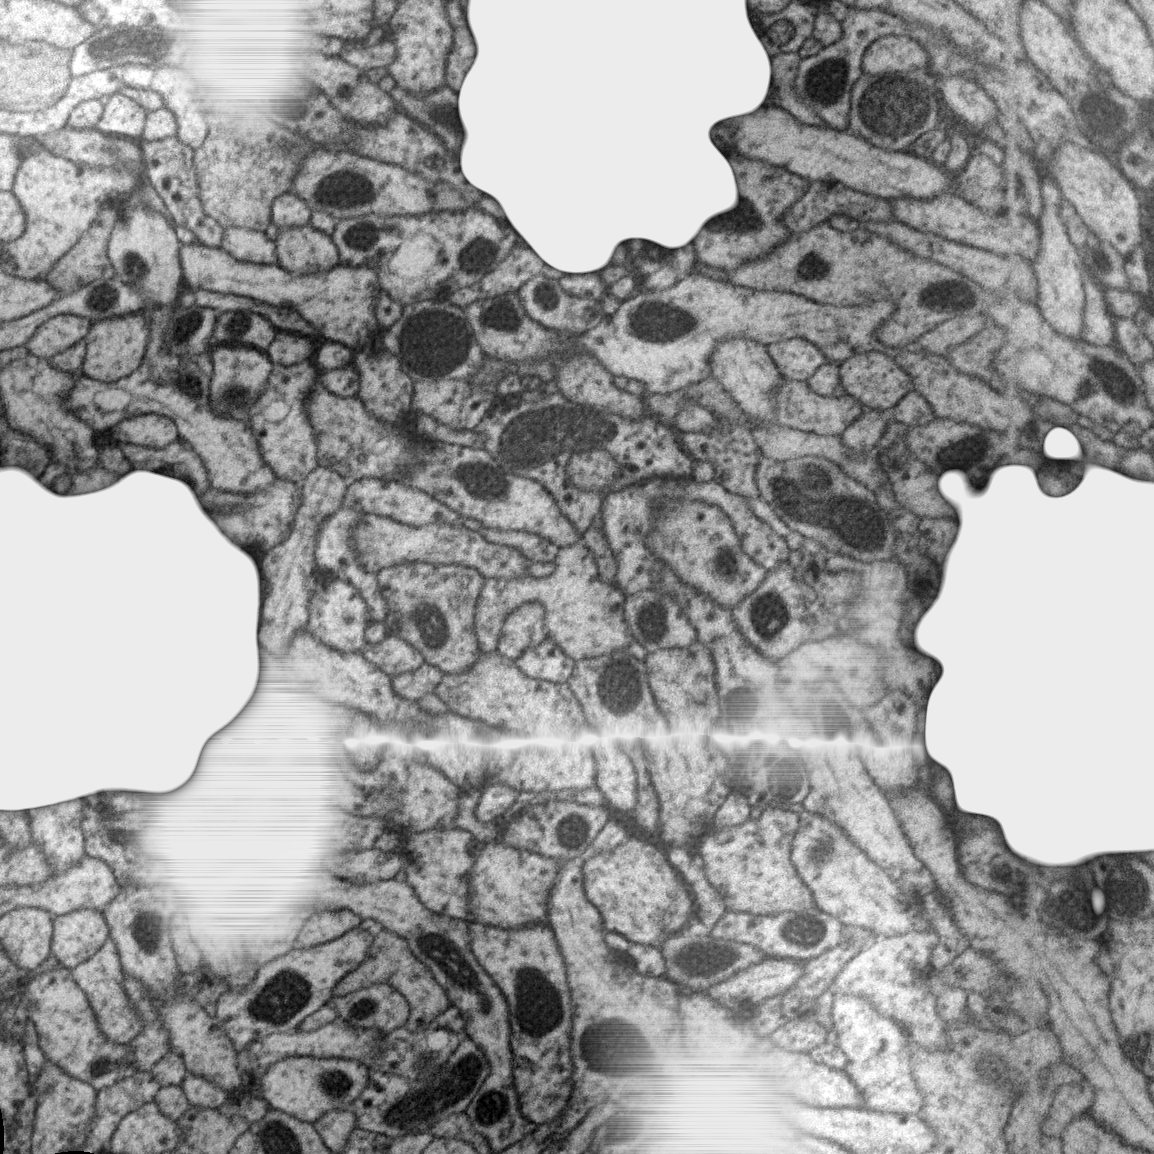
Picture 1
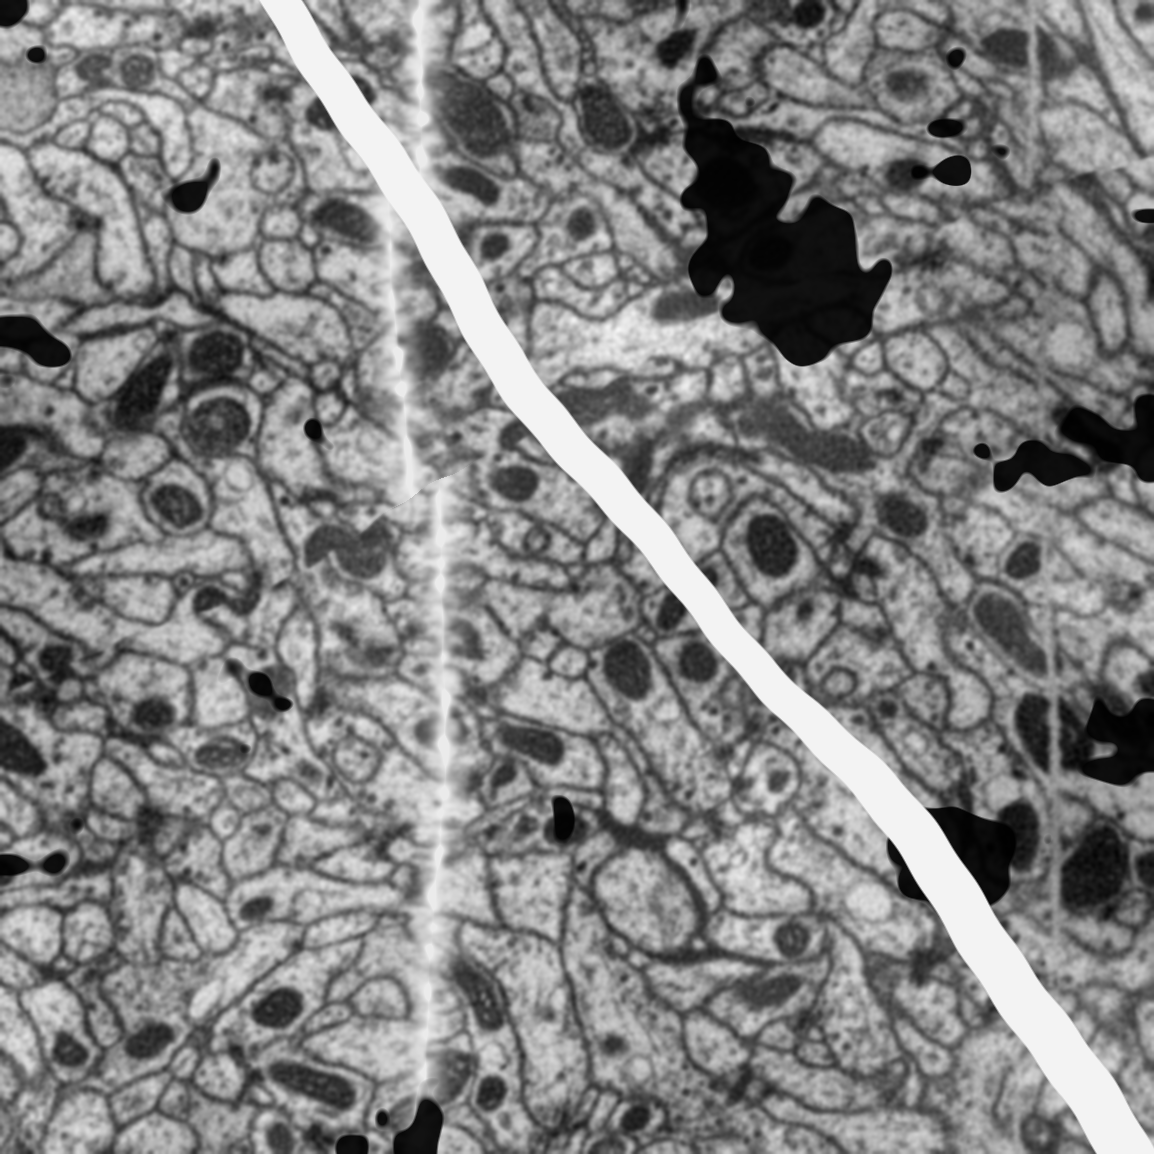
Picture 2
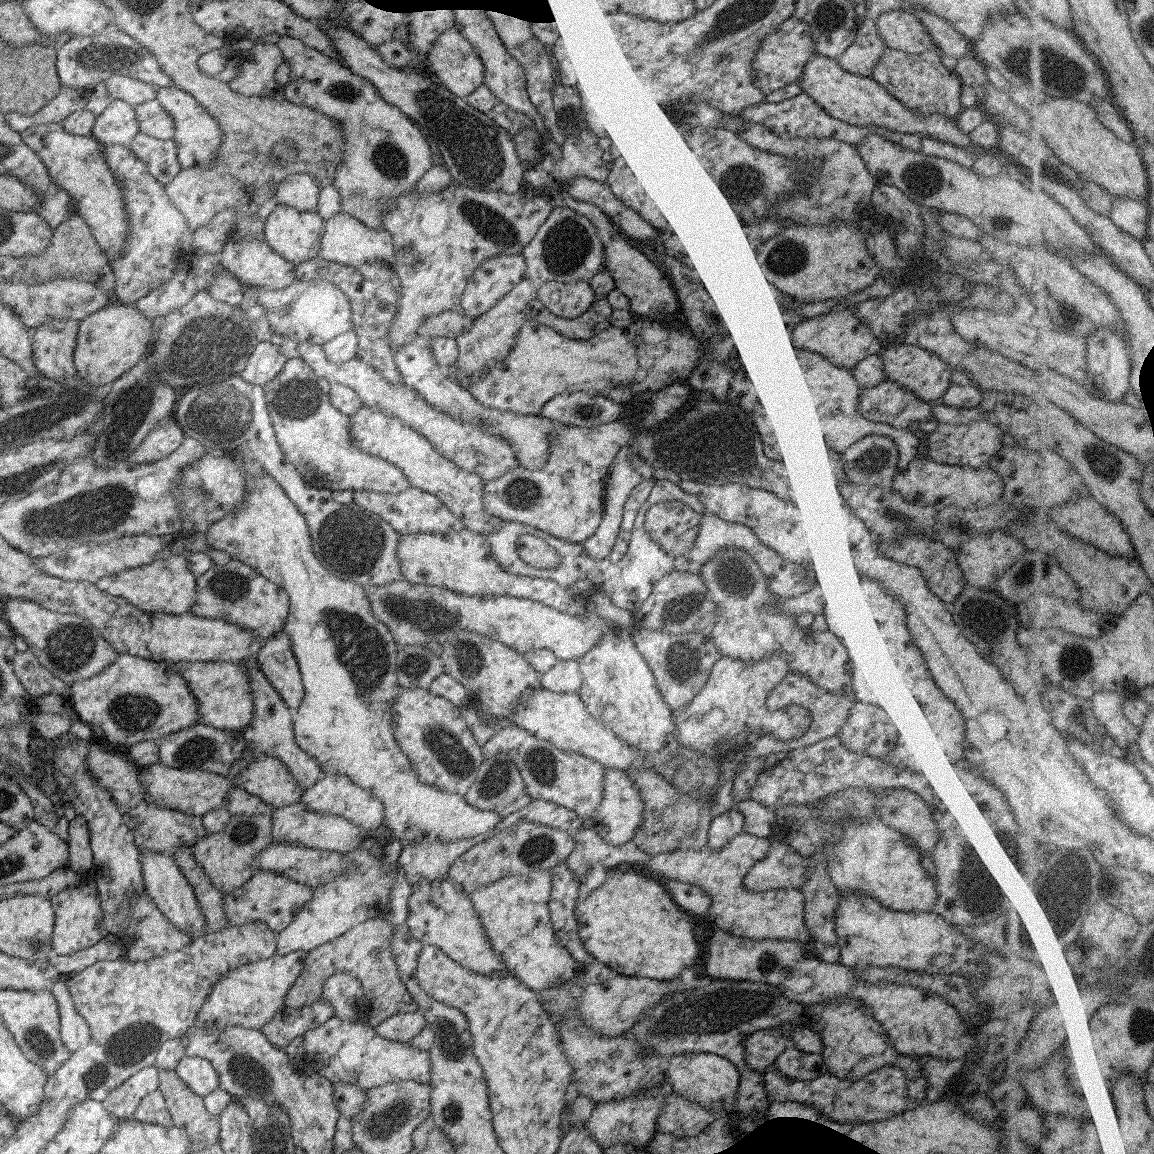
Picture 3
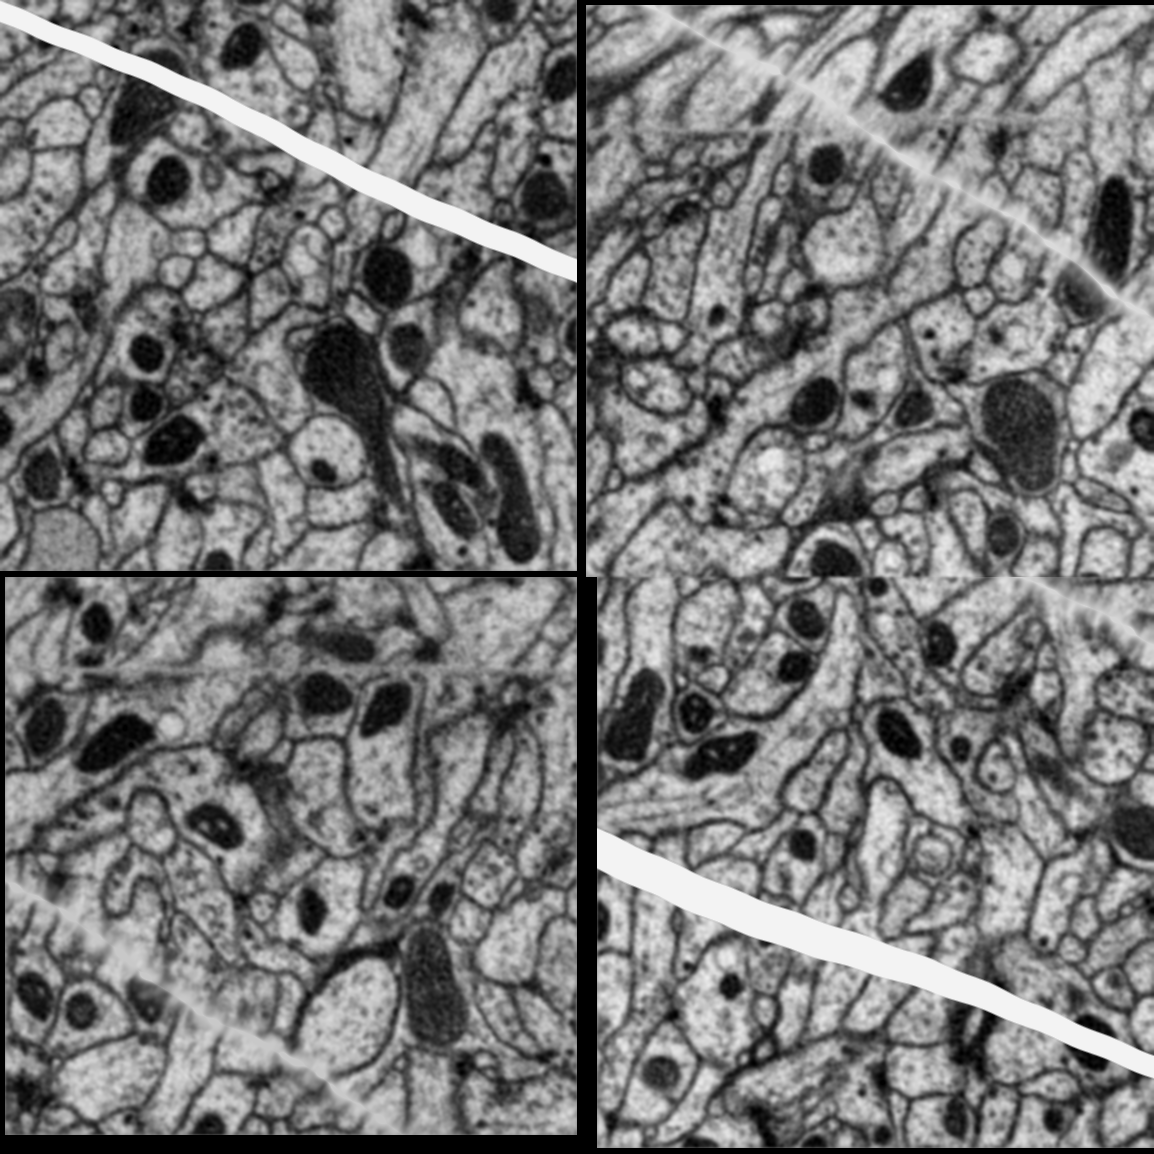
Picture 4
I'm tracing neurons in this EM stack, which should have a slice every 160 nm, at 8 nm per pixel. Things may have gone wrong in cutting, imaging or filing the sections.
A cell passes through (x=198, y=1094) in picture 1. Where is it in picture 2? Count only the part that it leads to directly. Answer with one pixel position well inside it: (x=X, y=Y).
(x=219, y=1076)

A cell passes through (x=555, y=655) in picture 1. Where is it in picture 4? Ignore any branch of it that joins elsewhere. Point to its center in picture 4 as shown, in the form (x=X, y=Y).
(x=118, y=1129)

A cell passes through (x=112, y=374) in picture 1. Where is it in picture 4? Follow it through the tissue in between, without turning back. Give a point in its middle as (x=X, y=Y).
(x=325, y=451)

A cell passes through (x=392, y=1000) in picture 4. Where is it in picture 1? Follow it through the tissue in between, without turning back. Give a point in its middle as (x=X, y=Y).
(x=640, y=896)

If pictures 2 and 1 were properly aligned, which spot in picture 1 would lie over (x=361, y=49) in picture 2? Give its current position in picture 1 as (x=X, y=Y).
(x=349, y=46)

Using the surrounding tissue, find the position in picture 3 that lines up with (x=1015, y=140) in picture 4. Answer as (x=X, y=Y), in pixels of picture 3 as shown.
(x=1023, y=422)

